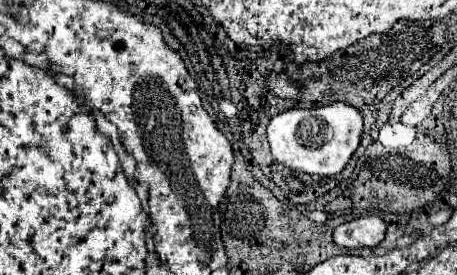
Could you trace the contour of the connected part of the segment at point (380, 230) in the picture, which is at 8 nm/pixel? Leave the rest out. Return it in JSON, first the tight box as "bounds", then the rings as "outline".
{"bounds":[334,216,386,248],"outline":[[[378,216],[356,218],[334,230],[334,242],[344,248],[374,248],[384,240],[386,224]]]}

